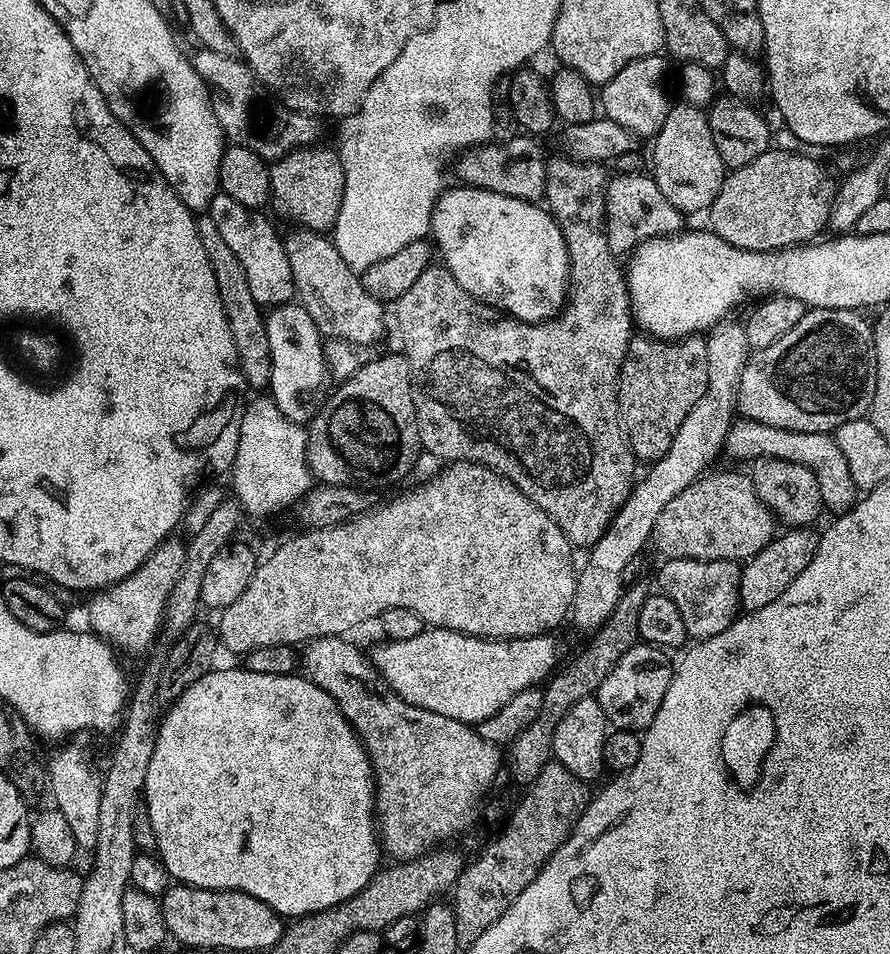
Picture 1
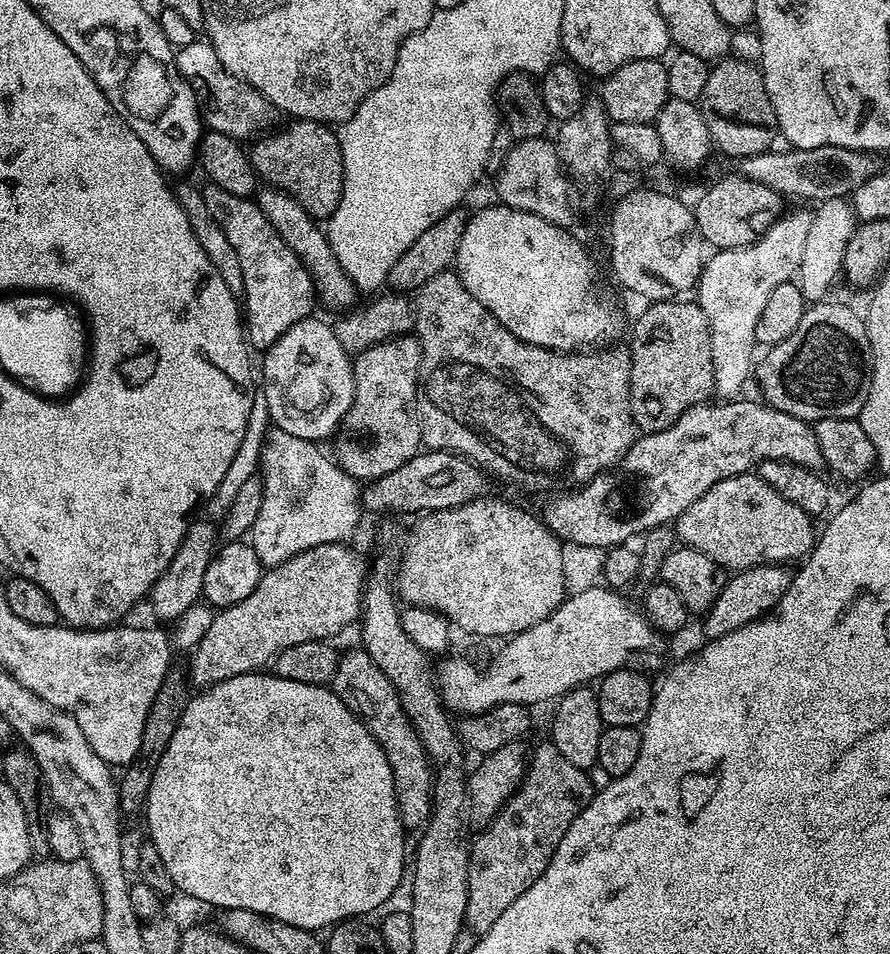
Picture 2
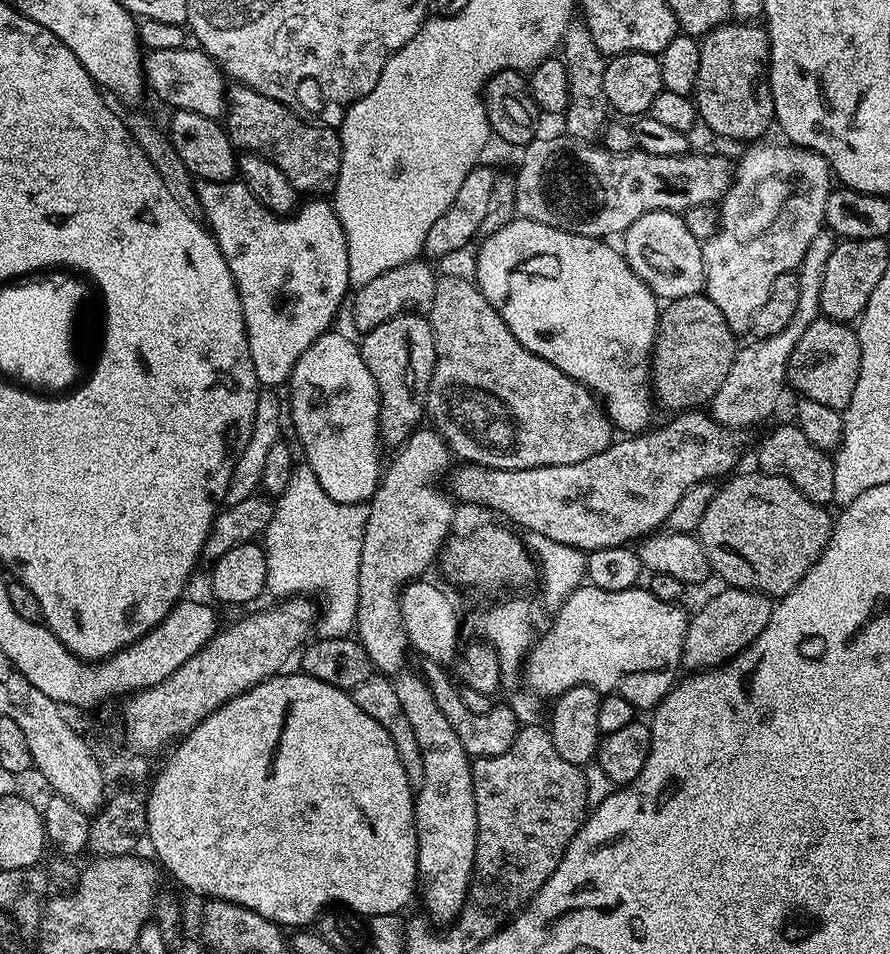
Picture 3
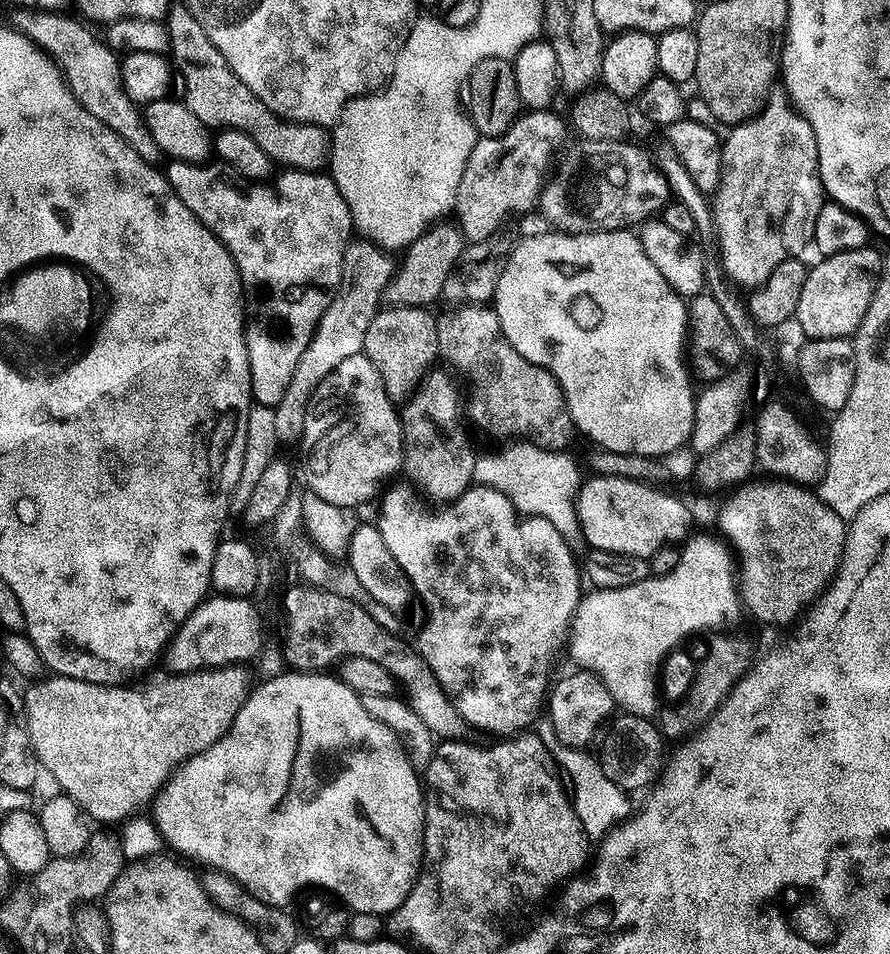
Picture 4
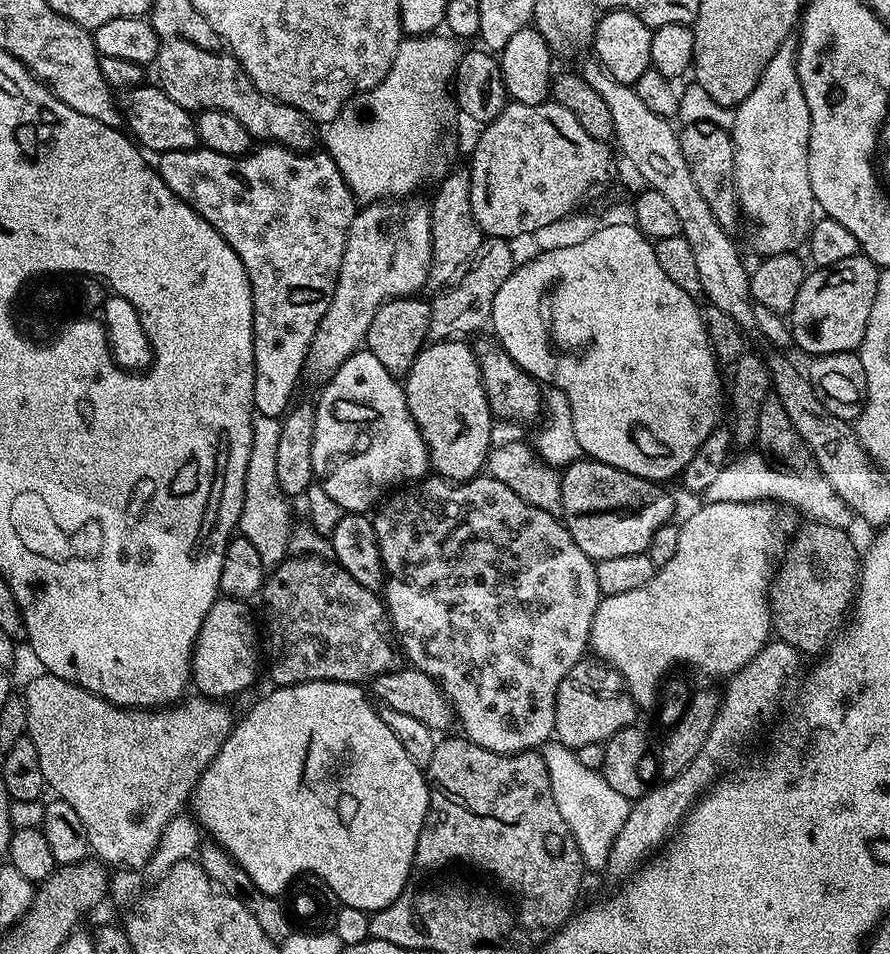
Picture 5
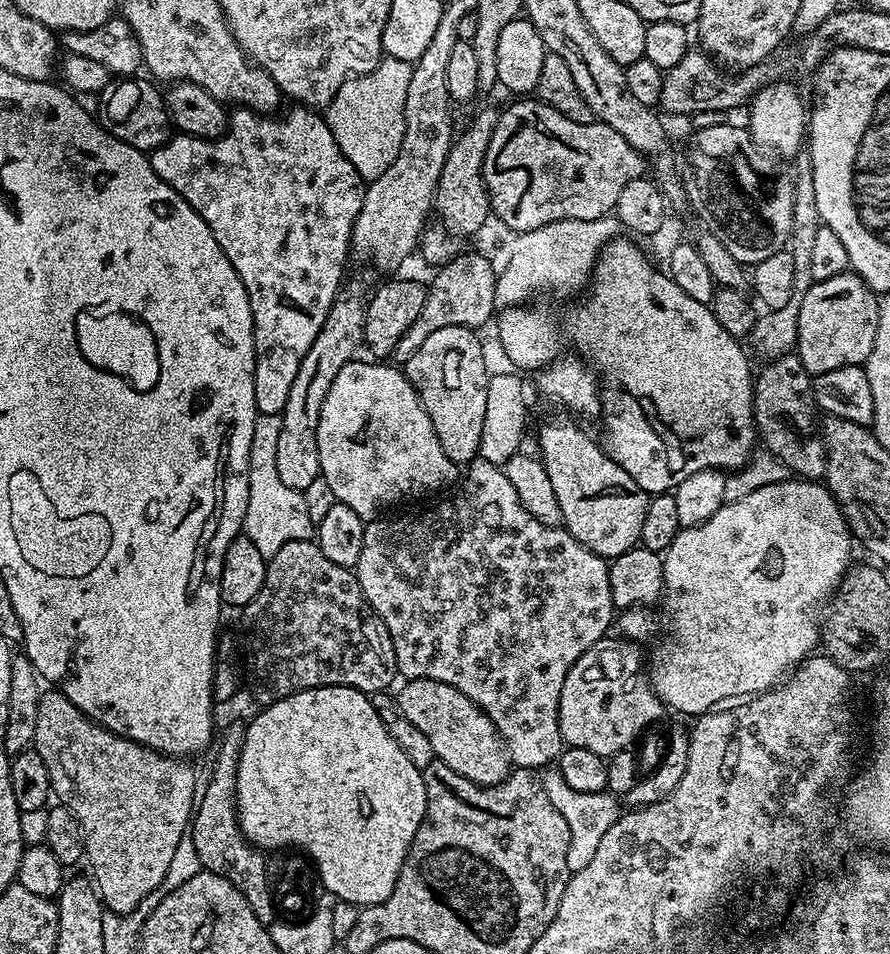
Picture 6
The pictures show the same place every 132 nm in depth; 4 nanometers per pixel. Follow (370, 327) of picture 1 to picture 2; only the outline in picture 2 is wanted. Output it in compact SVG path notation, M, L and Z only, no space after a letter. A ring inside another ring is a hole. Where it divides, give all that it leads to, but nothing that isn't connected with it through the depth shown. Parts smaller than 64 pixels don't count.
M261 187L255 193L254 199L264 217L270 222L270 226L274 226L274 230L278 230L278 238L282 238L282 242L286 242L286 246L290 246L290 250L294 250L294 254L312 275L319 303L325 304L328 308L351 309L357 303L358 293L350 282L346 270L342 270L342 262L338 262L328 241L327 231L293 196L286 194L281 188Z

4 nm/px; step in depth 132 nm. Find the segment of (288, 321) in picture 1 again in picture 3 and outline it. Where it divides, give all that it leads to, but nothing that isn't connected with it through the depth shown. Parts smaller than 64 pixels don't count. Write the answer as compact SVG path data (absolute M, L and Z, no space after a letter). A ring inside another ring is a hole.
M329 330L323 332L302 356L298 358L298 362L294 366L291 376L286 381L286 389L288 388L288 400L286 396L286 404L292 407L292 424L296 427L296 436L300 439L300 444L304 447L304 456L306 466L310 470L314 470L314 478L318 478L318 483L322 485L322 490L326 490L326 494L330 494L330 498L334 498L334 502L342 502L343 504L363 504L371 501L373 494L376 492L376 486L380 482L382 475L382 460L380 464L380 448L382 449L382 441L380 438L380 391L374 382L374 374L370 374L370 370L366 370L366 362L360 353L359 343L348 336L343 336L337 330Z

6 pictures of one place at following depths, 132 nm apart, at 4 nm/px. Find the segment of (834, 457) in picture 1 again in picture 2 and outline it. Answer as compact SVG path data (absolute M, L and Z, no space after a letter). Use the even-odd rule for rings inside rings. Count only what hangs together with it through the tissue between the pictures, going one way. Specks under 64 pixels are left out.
M732 398L727 402L716 402L720 404L713 408L708 402L695 404L692 408L687 408L678 422L674 422L666 430L637 435L630 450L620 461L618 471L600 472L587 484L561 491L564 492L561 496L554 497L552 504L546 505L544 512L542 511L544 525L559 536L561 541L609 550L627 545L631 536L639 537L651 528L672 524L691 504L698 502L698 498L702 498L702 494L706 494L710 486L731 476L752 472L763 460L785 460L809 468L811 472L825 471L822 449L809 421L771 408L759 399L744 399Z

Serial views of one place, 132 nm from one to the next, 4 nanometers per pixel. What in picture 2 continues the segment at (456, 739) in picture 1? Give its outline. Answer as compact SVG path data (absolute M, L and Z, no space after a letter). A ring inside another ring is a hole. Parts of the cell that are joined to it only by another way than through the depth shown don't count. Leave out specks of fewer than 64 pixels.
M344 652L341 655L330 687L340 701L368 727L370 734L382 746L394 774L396 804L400 807L400 820L405 829L423 829L434 807L434 768L420 736L402 710L402 702L386 674L374 666L367 652Z

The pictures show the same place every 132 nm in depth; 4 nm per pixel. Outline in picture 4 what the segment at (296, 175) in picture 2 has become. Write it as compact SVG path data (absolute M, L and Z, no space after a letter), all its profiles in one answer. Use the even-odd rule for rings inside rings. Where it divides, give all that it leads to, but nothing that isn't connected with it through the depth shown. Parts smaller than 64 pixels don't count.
M176 2L169 7L166 23L170 34L170 56L174 64L176 59L179 77L181 74L184 78L182 99L209 130L233 128L242 130L242 134L250 134L250 138L270 154L272 161L277 165L284 164L280 166L288 170L318 172L329 167L332 155L329 129L316 124L293 124L274 115L246 87L246 82L230 70L226 58L222 58L210 38L206 38L206 30L202 30L198 18L194 18L183 3Z

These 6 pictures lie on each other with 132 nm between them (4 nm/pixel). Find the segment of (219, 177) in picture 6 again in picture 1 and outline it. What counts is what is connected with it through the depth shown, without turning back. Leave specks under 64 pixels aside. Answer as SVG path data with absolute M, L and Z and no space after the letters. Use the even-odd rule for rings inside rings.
M219 191L206 214L214 226L218 226L222 239L230 245L230 250L234 250L238 262L242 262L242 270L246 270L246 286L250 286L250 294L257 304L279 306L296 296L294 278L290 274L290 258L286 258L281 233L276 233L275 226L263 216L263 211L242 206L242 202L234 202L234 198Z

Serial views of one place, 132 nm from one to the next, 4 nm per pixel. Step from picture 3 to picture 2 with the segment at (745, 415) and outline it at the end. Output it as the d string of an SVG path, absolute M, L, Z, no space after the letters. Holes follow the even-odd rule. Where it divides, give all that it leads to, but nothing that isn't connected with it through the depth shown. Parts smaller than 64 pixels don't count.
M845 198L828 199L821 201L815 208L815 214L811 215L810 228L806 234L805 249L802 254L802 262L798 273L798 283L807 303L821 303L834 280L841 275L845 258L846 246L853 236L857 226L856 214L851 203Z

